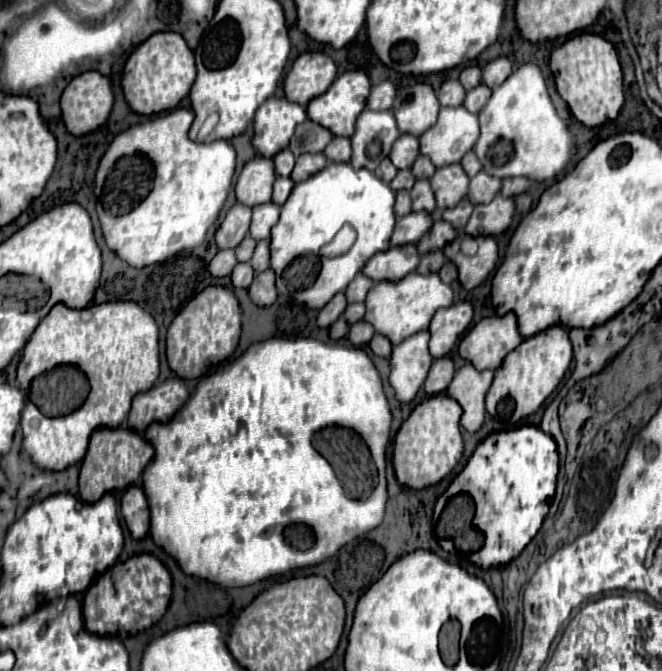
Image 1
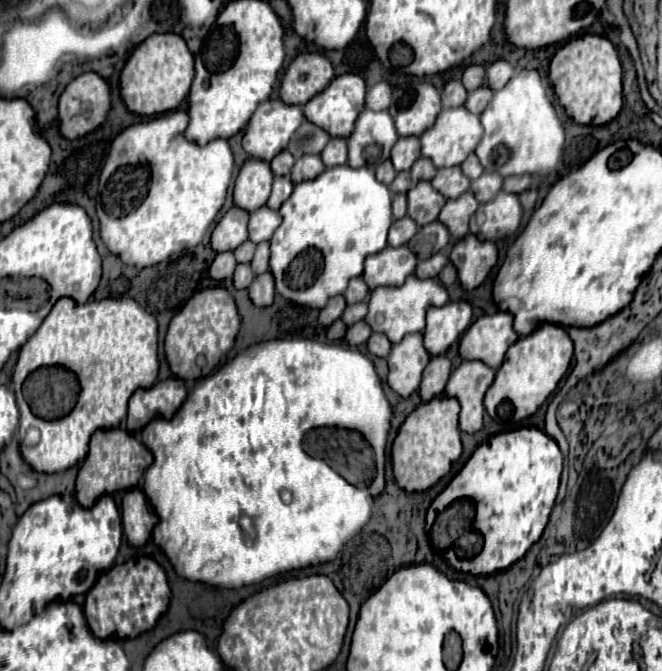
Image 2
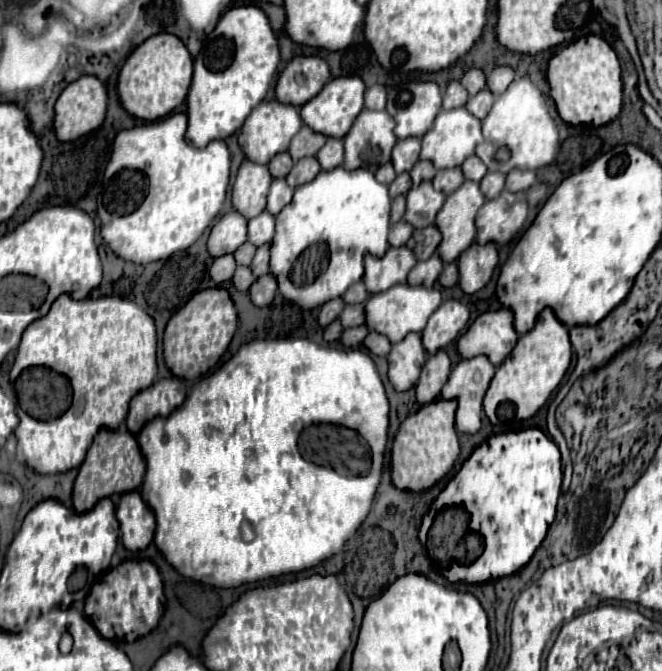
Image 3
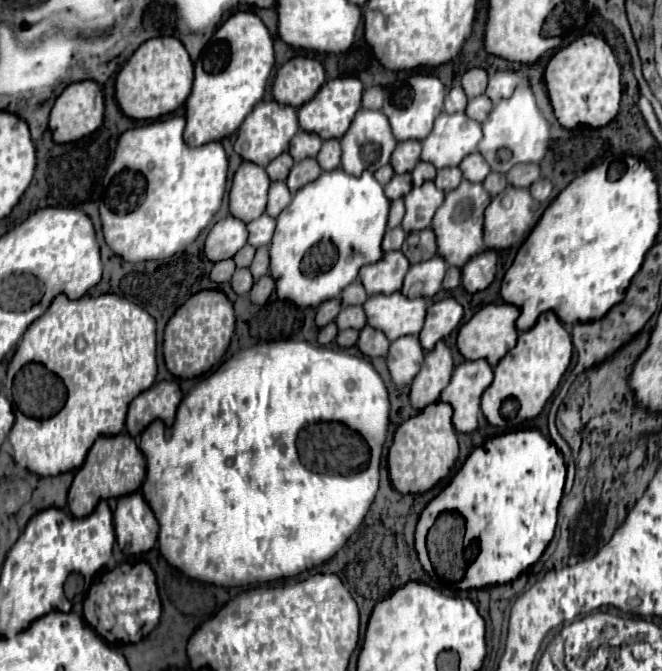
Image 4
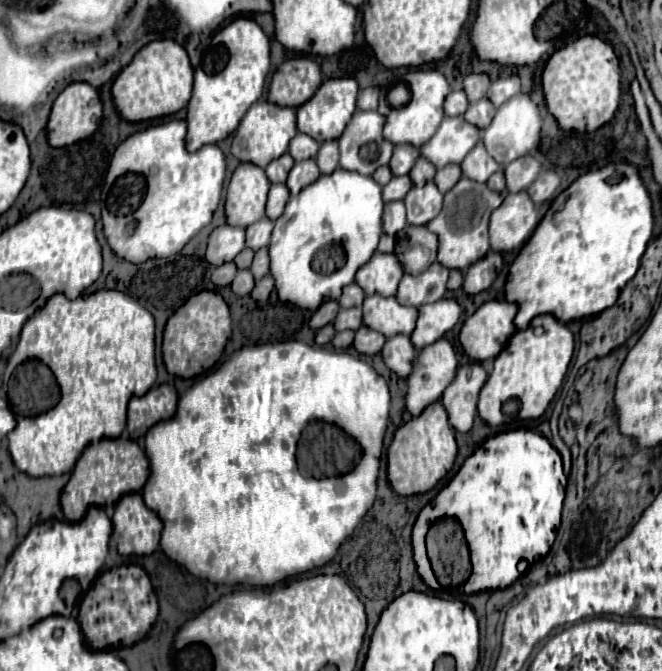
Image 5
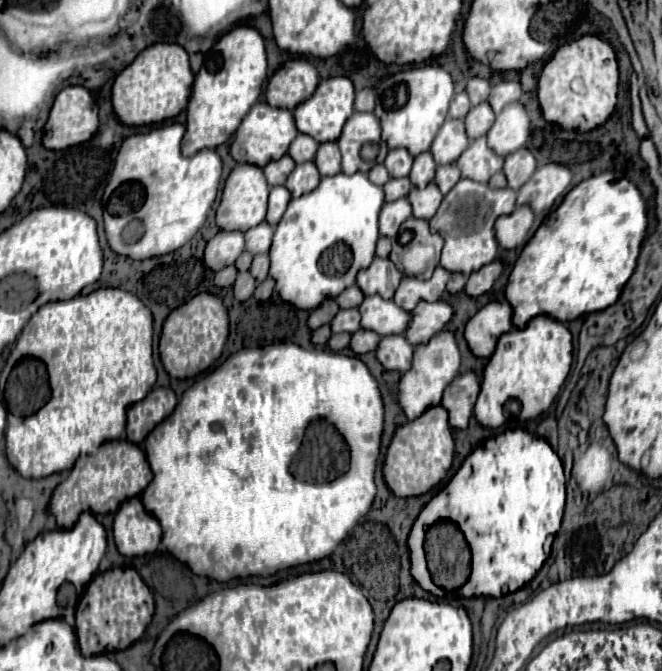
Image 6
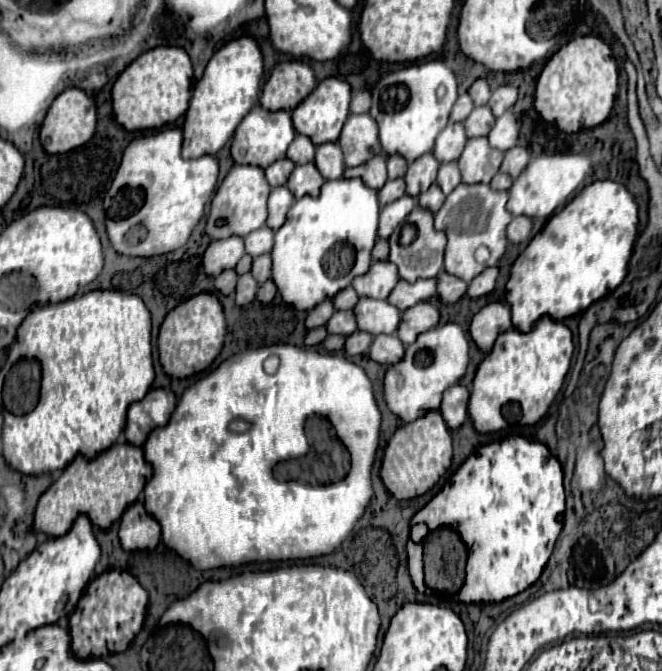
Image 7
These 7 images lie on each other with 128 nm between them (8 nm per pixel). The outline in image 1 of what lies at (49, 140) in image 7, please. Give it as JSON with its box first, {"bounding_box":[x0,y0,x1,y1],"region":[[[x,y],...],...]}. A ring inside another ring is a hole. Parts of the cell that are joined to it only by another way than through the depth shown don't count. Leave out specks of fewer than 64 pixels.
{"bounding_box":[62,72,114,136],"region":[[[84,72],[62,94],[62,118],[70,134],[82,136],[100,128],[112,110],[114,94],[100,72]]]}

